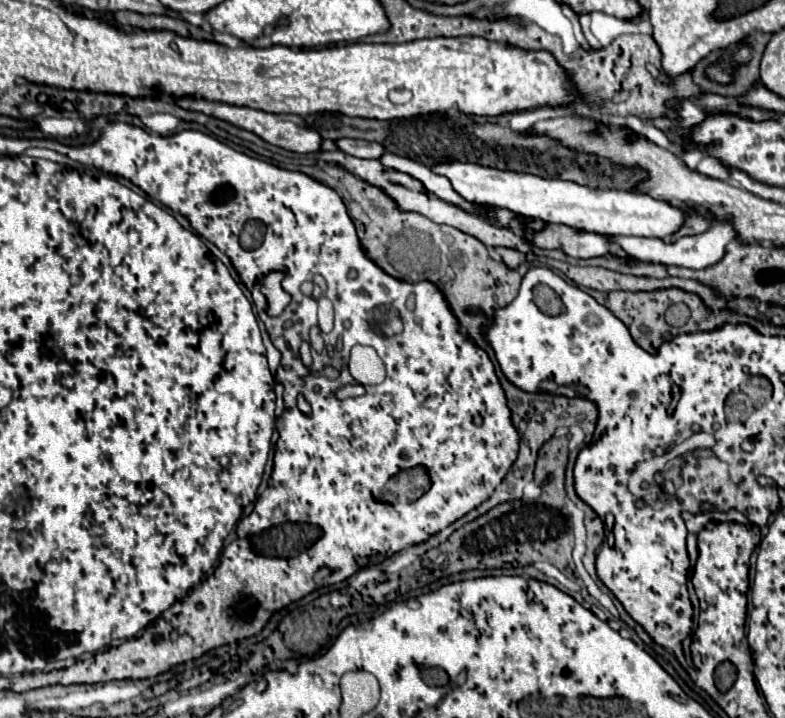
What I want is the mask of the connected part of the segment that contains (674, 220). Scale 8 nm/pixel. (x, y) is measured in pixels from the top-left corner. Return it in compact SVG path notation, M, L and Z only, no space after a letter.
M436 164L436 174L444 174L454 190L468 202L492 204L508 208L522 216L532 216L542 222L566 224L588 232L604 232L610 236L644 236L668 240L678 232L692 212L672 206L666 200L656 200L648 194L626 190L598 190L564 180L540 180L540 176L516 176L516 172L496 172L496 168L480 168L478 164Z

